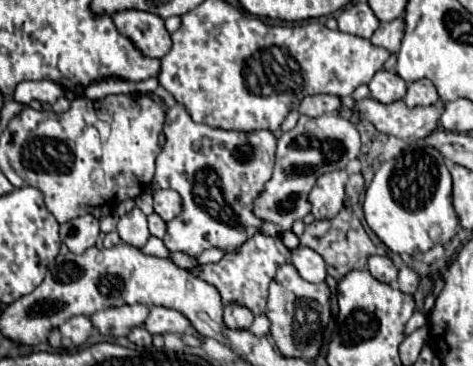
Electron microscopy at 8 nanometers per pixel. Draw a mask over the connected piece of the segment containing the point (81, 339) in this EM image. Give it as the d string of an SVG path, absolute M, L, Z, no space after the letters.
M78 315L62 323L60 327L52 329L52 335L48 337L50 345L64 347L64 349L78 349L86 343L88 335L92 331L92 323L86 315Z

